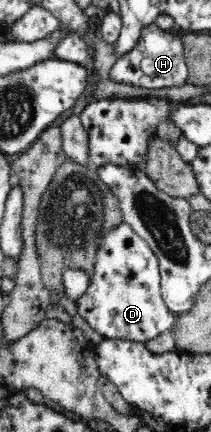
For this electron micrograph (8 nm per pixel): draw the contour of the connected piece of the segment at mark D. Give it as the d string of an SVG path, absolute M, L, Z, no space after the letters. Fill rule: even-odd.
M122 219L121 222L117 222L102 236L101 243L95 252L95 262L93 262L90 277L85 294L76 302L77 312L87 322L89 328L106 340L146 343L147 340L153 340L174 326L173 313L163 302L159 290L160 272L157 257L148 243L135 230L132 230L126 220Z

